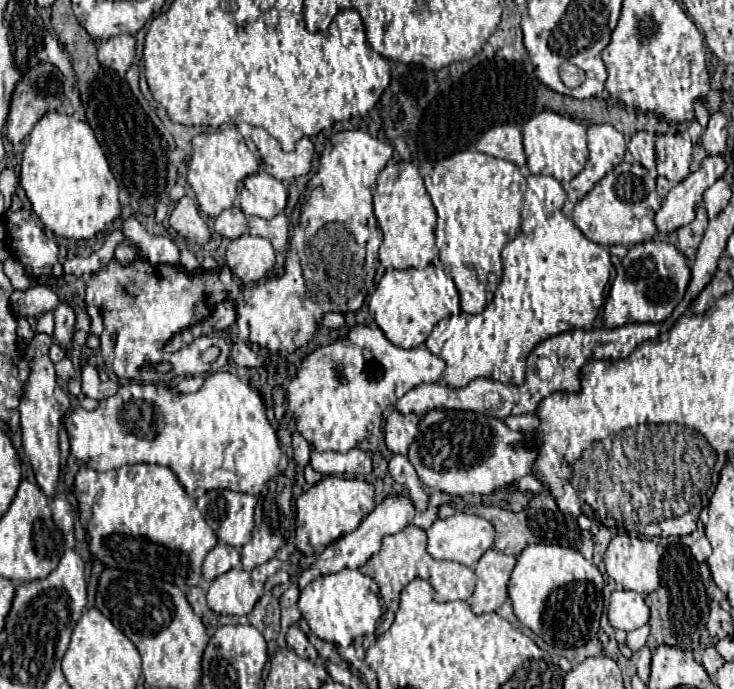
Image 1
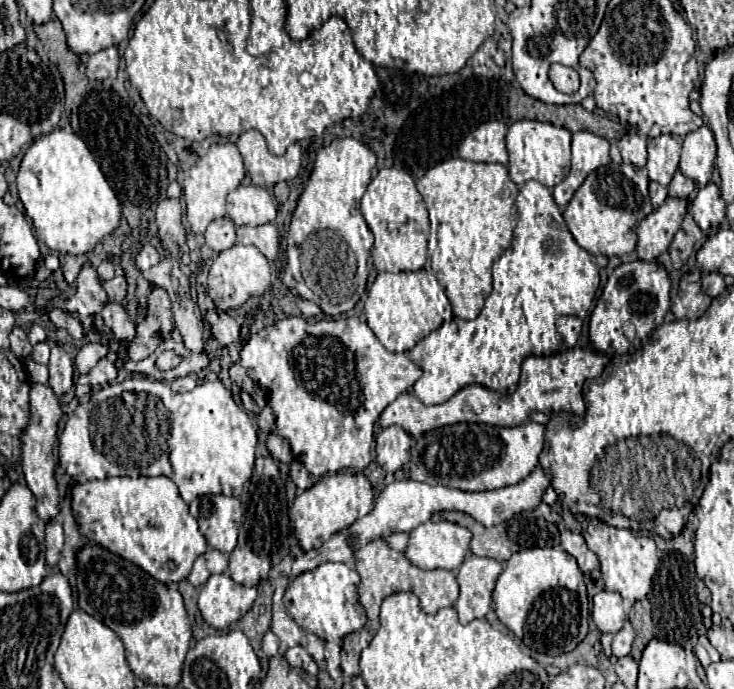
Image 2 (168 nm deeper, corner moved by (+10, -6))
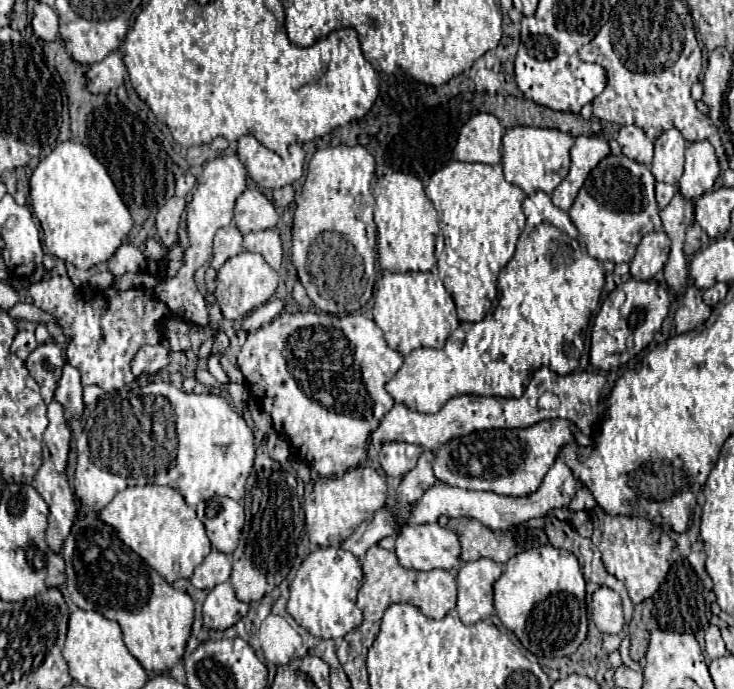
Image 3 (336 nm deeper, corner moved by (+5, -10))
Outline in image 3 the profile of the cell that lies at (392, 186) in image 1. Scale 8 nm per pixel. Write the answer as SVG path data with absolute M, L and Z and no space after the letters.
M392 171L381 177L373 189L375 223L379 231L377 257L381 269L391 273L429 271L435 265L435 235L439 231L437 211L427 199L417 177L401 171Z

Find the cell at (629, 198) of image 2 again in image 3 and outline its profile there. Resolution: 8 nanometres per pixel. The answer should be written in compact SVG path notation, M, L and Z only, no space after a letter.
M609 155L599 163L599 167L595 167L595 171L591 171L573 207L569 209L569 217L579 231L579 239L585 243L591 257L599 261L629 263L641 237L661 229L659 207L653 189L655 179L651 171L641 163L627 159L625 155Z

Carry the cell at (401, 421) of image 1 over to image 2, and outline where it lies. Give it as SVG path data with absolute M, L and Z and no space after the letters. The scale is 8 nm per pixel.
M386 427L376 437L376 461L388 471L396 473L404 463L410 461L412 437L402 427Z

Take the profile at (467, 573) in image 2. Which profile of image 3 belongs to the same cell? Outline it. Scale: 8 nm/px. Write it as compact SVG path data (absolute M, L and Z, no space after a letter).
M491 559L469 561L457 575L457 613L465 625L473 625L495 613L493 585L501 577L501 565Z

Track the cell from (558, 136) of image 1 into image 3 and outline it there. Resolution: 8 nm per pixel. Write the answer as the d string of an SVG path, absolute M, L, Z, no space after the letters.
M513 127L503 135L503 173L505 179L521 187L527 195L533 195L537 189L553 193L555 187L567 177L571 165L571 147L575 139L557 129L543 127Z

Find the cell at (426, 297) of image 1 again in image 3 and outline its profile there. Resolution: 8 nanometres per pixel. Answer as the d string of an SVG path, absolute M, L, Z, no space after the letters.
M385 271L375 291L373 319L383 331L385 341L391 349L401 355L409 355L419 347L439 349L459 325L457 310L451 295L443 287L437 273L389 273Z

